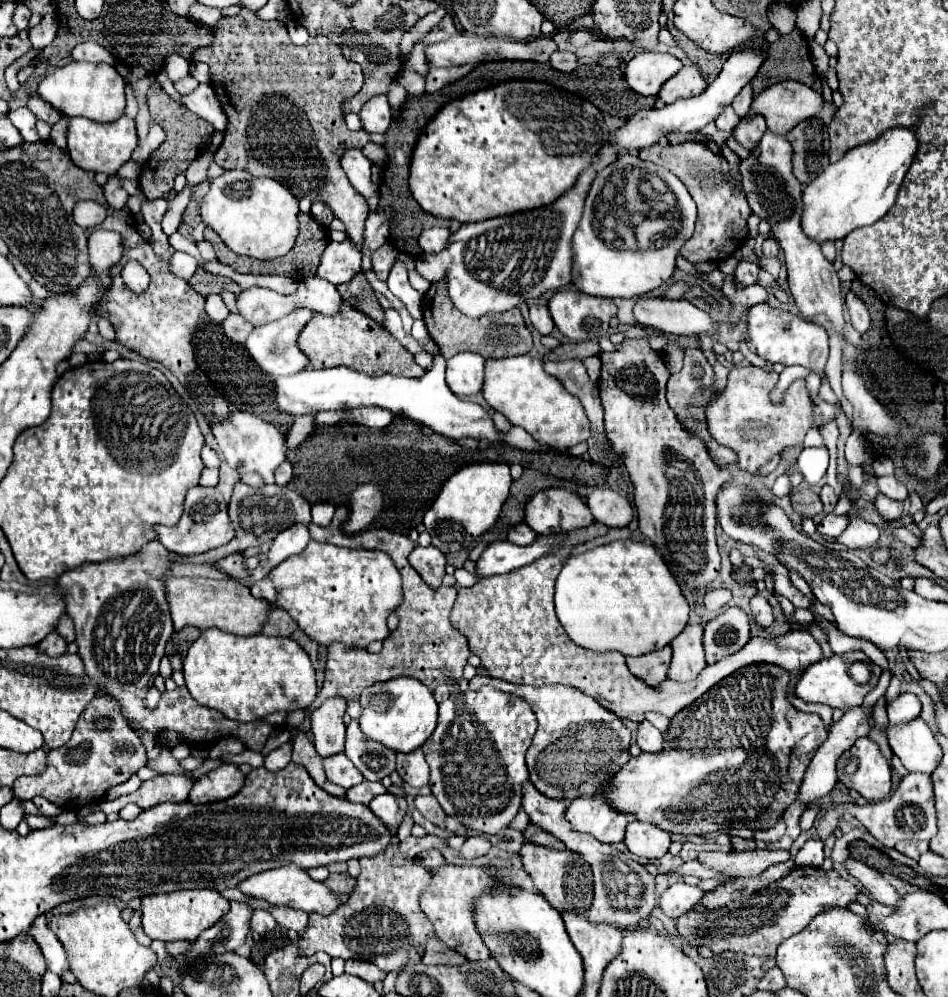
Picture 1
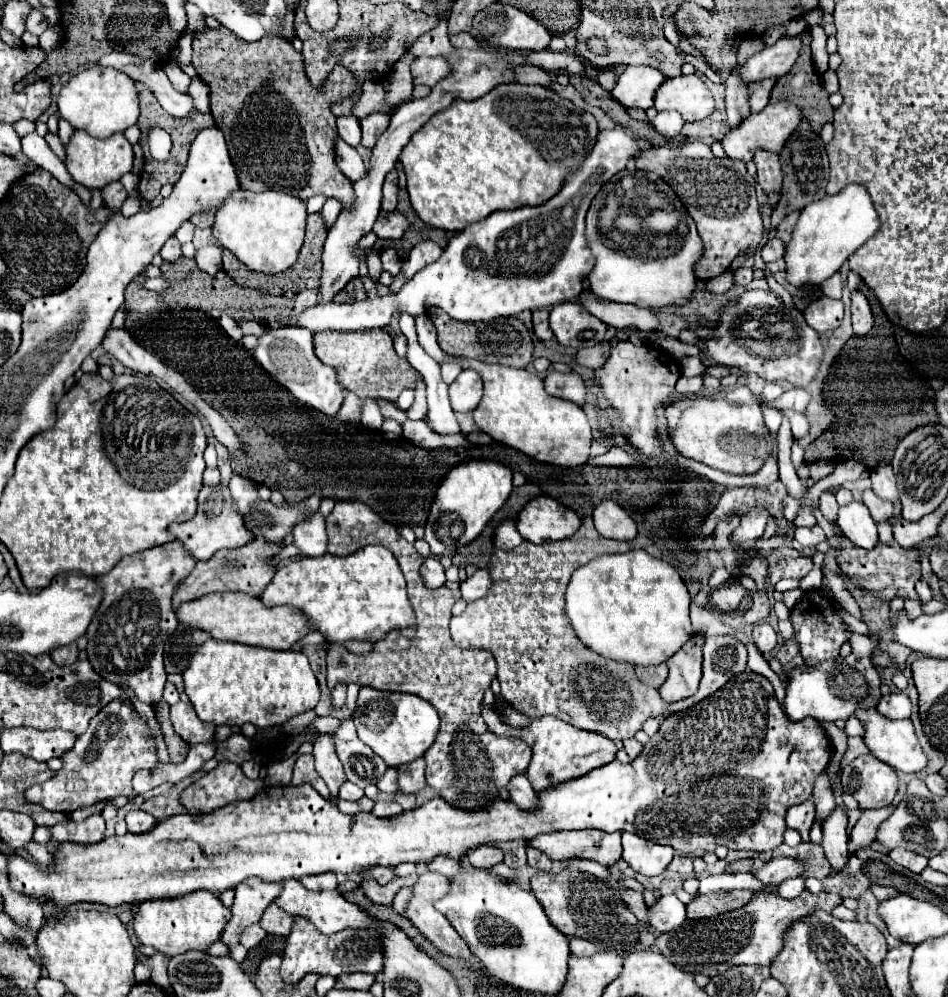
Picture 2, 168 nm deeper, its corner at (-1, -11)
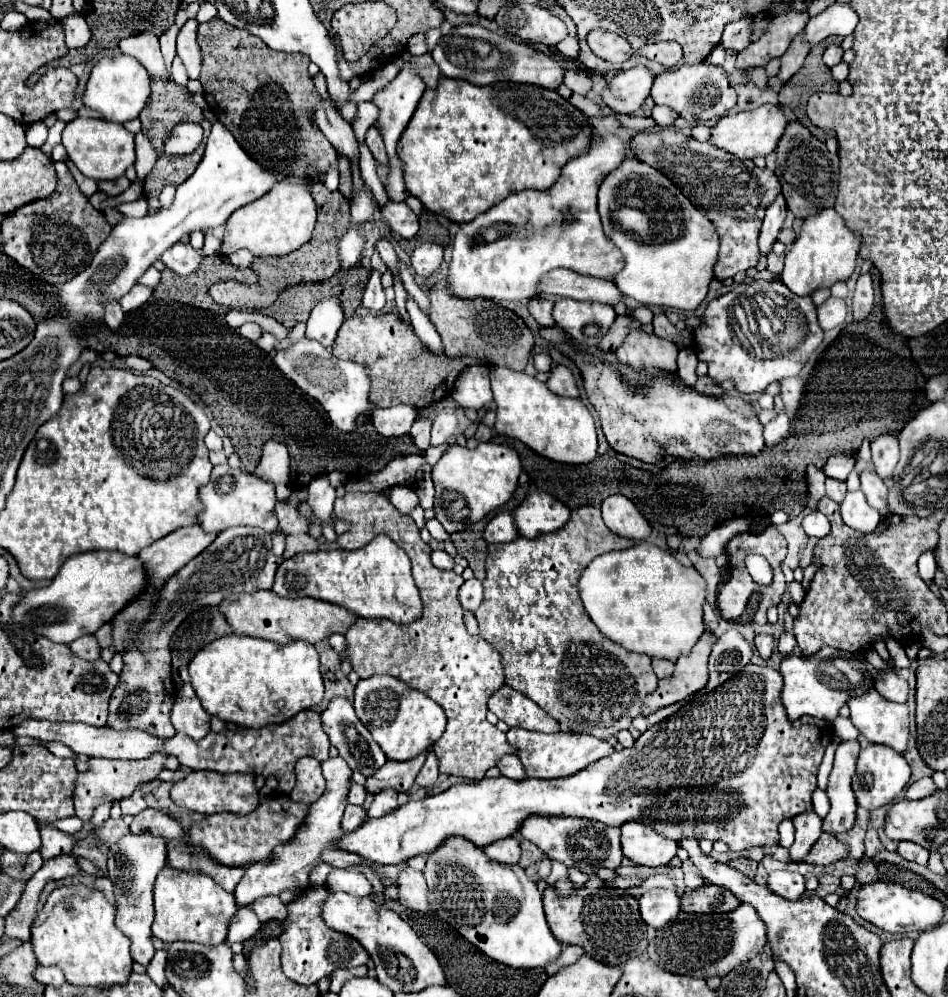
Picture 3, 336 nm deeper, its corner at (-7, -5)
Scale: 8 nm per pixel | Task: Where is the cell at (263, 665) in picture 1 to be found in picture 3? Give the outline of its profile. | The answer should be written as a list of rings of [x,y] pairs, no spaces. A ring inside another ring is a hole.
[[[229,634],[211,642],[203,650],[199,650],[199,654],[195,654],[195,658],[189,662],[189,676],[197,698],[211,716],[247,728],[263,728],[267,724],[285,722],[297,712],[319,704],[325,692],[323,678],[319,672],[319,654],[313,644],[307,642],[291,642],[287,646],[281,646],[269,640]]]

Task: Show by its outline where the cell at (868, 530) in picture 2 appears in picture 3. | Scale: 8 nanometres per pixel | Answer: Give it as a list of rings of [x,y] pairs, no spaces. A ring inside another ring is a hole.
[[[861,490],[847,492],[845,500],[841,502],[841,518],[849,528],[863,532],[863,534],[871,534],[881,522],[879,512],[875,512],[867,504],[865,494]]]

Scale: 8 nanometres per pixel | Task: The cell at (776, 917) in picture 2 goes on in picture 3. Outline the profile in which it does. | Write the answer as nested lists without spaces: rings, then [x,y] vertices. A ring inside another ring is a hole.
[[[751,904],[723,914],[687,914],[679,912],[675,922],[659,928],[655,938],[649,940],[649,958],[659,966],[685,976],[709,978],[725,976],[739,964],[755,958],[767,942],[767,926]]]

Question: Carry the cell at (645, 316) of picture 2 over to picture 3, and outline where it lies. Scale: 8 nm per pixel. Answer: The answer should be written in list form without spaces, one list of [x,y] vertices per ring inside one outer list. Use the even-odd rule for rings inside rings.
[[[553,270],[543,278],[543,294],[573,298],[573,300],[587,300],[587,302],[601,302],[615,306],[623,300],[617,286],[609,280],[591,278],[575,274],[573,270]]]

